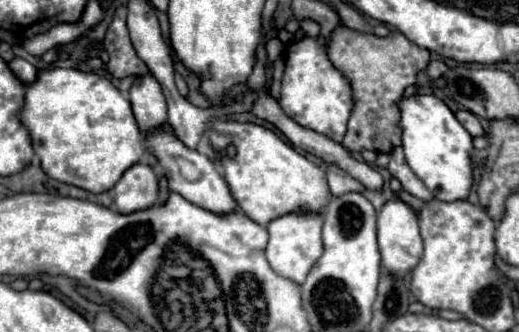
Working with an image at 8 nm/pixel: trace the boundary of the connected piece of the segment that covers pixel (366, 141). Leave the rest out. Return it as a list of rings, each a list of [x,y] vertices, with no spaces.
[[[338,25],[332,33],[328,47],[328,57],[332,65],[350,81],[352,85],[352,115],[348,121],[348,133],[344,137],[344,147],[350,151],[376,151],[390,153],[400,145],[398,123],[398,99],[402,93],[416,83],[416,77],[430,63],[430,51],[410,43],[402,33],[390,33],[388,37],[376,37],[368,33],[352,31]]]

